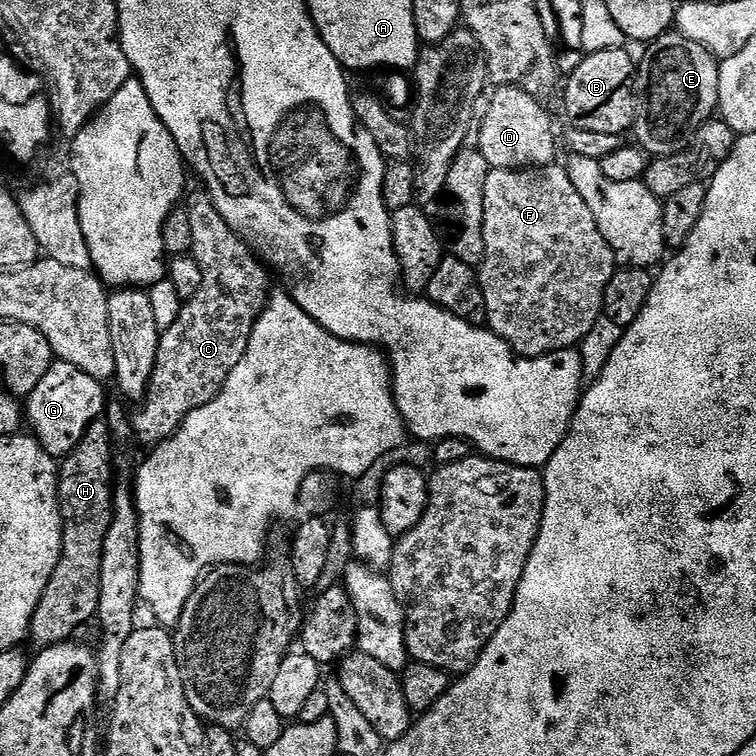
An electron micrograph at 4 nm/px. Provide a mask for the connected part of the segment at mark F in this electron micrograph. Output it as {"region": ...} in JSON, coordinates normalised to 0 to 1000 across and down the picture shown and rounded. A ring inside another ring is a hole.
{"region":[[[731,214],[720,221],[680,224],[656,224],[647,226],[640,251],[640,319],[643,336],[640,345],[632,351],[635,382],[643,399],[640,422],[646,438],[652,439],[664,452],[677,459],[677,464],[688,474],[725,471],[730,466],[742,466],[750,460],[762,460],[780,442],[786,429],[791,426],[799,411],[799,390],[807,368],[817,357],[817,351],[802,315],[796,315],[796,304],[791,304],[791,294],[786,294],[786,283],[780,283],[780,272],[770,267],[770,257],[759,251],[759,241],[754,241],[750,221]]]}

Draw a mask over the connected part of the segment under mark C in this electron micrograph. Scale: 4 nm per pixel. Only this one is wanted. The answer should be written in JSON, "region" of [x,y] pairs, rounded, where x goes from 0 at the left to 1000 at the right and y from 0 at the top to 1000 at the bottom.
{"region":[[[253,254],[246,259],[246,278],[251,283],[251,306],[257,315],[251,337],[262,347],[262,357],[267,357],[267,378],[262,378],[250,397],[242,398],[234,425],[213,438],[209,471],[204,479],[204,492],[198,495],[196,515],[189,529],[184,530],[181,540],[185,541],[173,546],[175,575],[181,583],[185,581],[188,586],[196,587],[194,590],[205,590],[225,581],[251,546],[272,537],[272,532],[291,520],[304,489],[310,489],[310,484],[320,479],[320,468],[325,468],[339,422],[349,413],[357,390],[356,356],[323,321],[321,315],[296,292],[294,283],[288,283],[274,254]]]}

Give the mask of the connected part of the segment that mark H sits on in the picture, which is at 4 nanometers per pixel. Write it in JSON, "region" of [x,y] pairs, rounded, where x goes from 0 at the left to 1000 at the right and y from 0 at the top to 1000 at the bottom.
{"region":[[[134,553],[118,563],[114,574],[108,574],[108,585],[91,603],[83,604],[77,619],[74,636],[74,657],[79,660],[82,680],[82,733],[77,738],[77,749],[71,749],[71,759],[66,759],[66,770],[61,770],[61,780],[56,780],[56,791],[42,813],[37,829],[40,847],[48,851],[49,858],[65,857],[97,845],[95,841],[110,825],[122,825],[130,807],[130,770],[135,759],[135,717],[140,717],[140,701],[146,701],[148,689],[148,653],[151,649],[151,583],[143,566],[142,554]]]}

